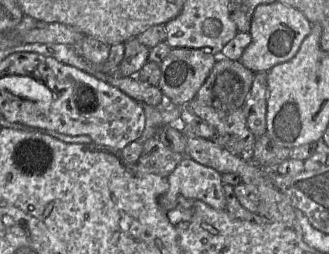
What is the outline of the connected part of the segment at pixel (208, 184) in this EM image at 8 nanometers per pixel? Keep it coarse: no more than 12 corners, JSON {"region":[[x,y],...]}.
{"region":[[185,156],[169,190],[225,209],[221,173]]}

